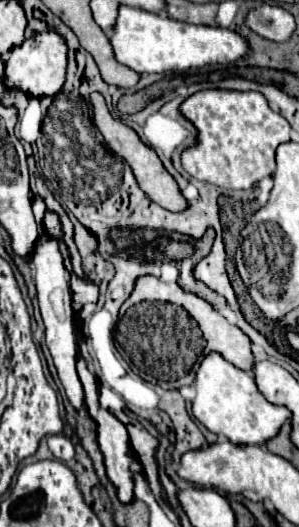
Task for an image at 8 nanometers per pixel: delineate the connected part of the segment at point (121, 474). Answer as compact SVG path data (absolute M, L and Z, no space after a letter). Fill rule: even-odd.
M79 358L77 362L77 372L79 372L79 380L83 384L83 390L85 390L85 406L87 406L87 412L89 416L95 420L97 424L97 442L99 442L99 448L103 452L103 458L105 458L105 470L107 470L107 478L109 482L115 486L117 490L117 498L121 504L131 504L135 500L135 472L131 468L133 464L133 456L131 456L131 444L129 444L129 436L127 436L127 430L125 426L111 414L107 412L105 408L101 408L99 404L99 398L97 398L97 380L95 376L87 370L87 364L83 358Z

